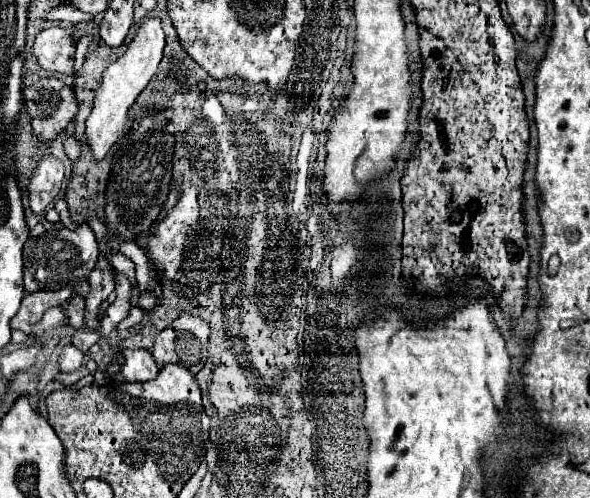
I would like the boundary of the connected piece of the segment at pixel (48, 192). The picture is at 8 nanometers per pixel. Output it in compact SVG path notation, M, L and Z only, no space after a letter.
M54 158L42 160L38 168L34 168L28 192L30 192L30 208L36 214L46 210L46 206L56 198L62 180L64 180L64 166Z

